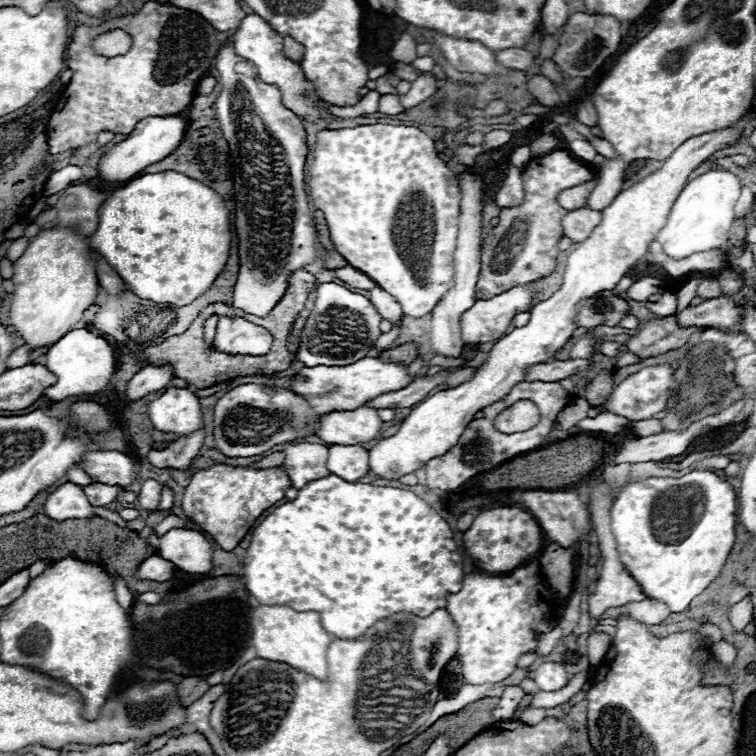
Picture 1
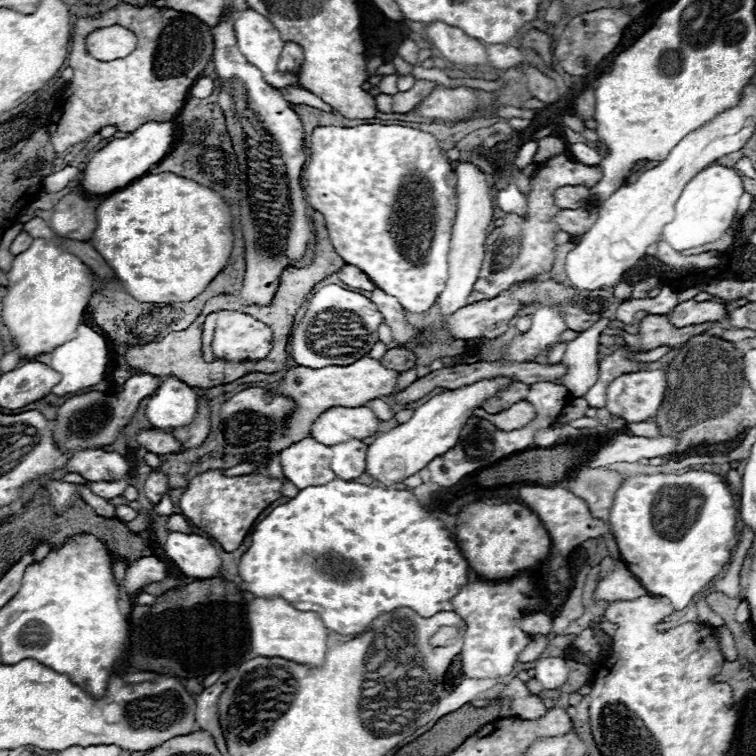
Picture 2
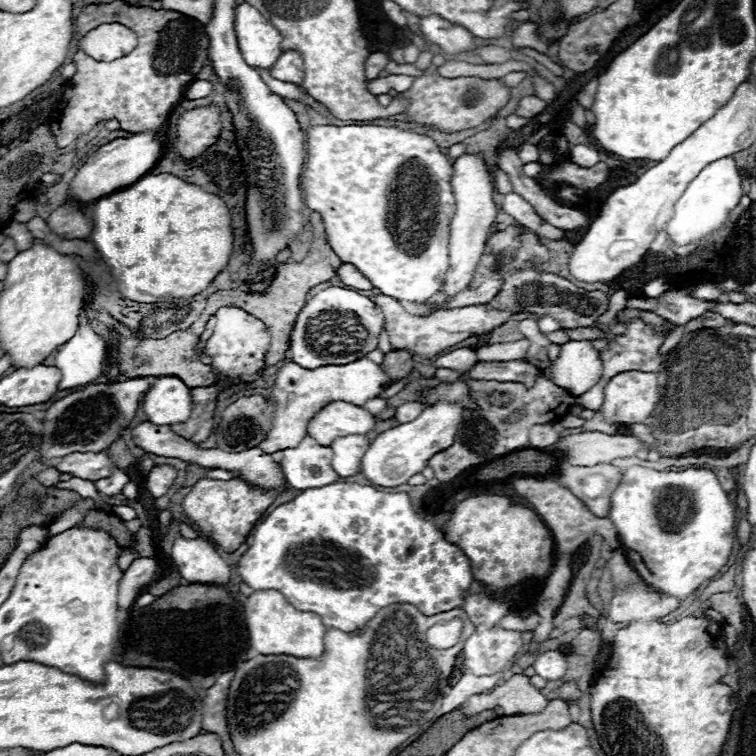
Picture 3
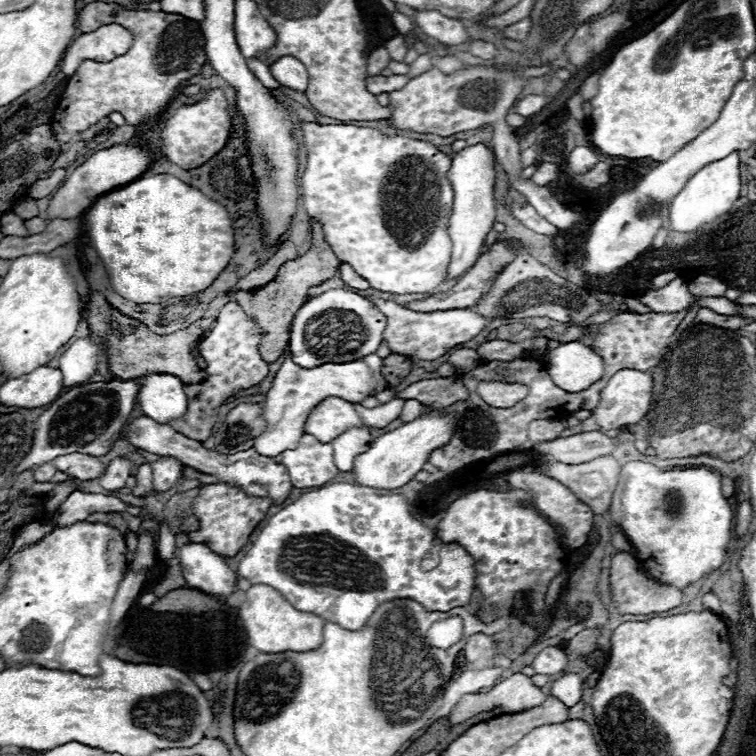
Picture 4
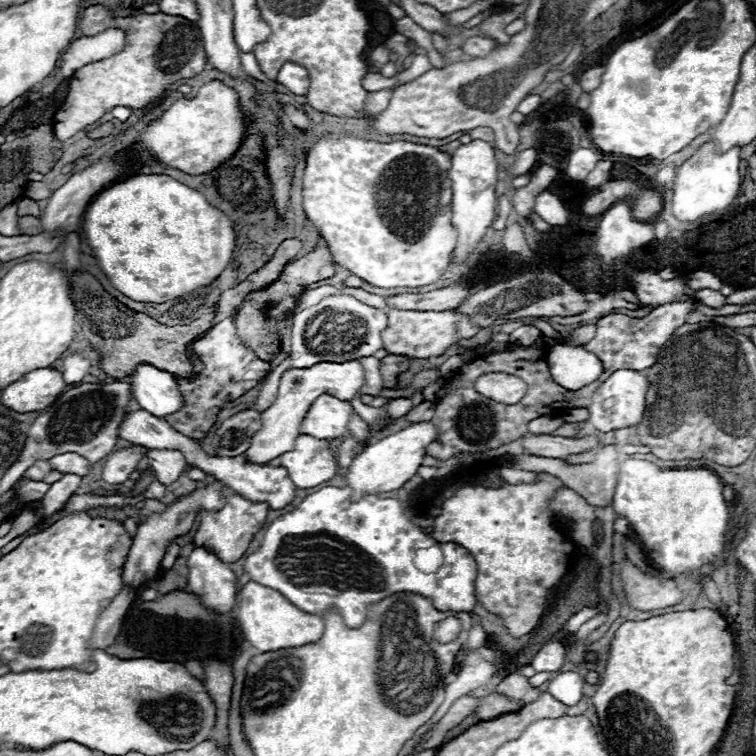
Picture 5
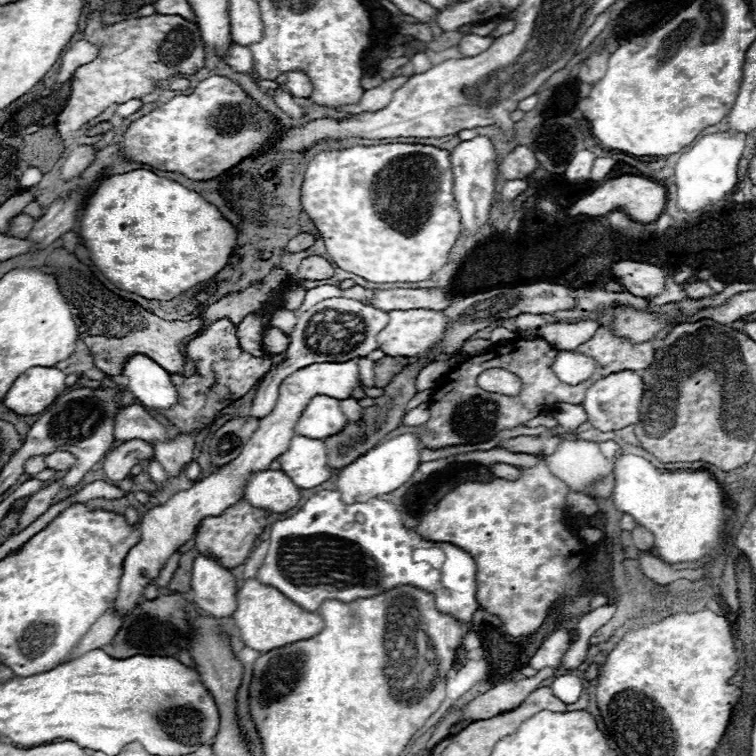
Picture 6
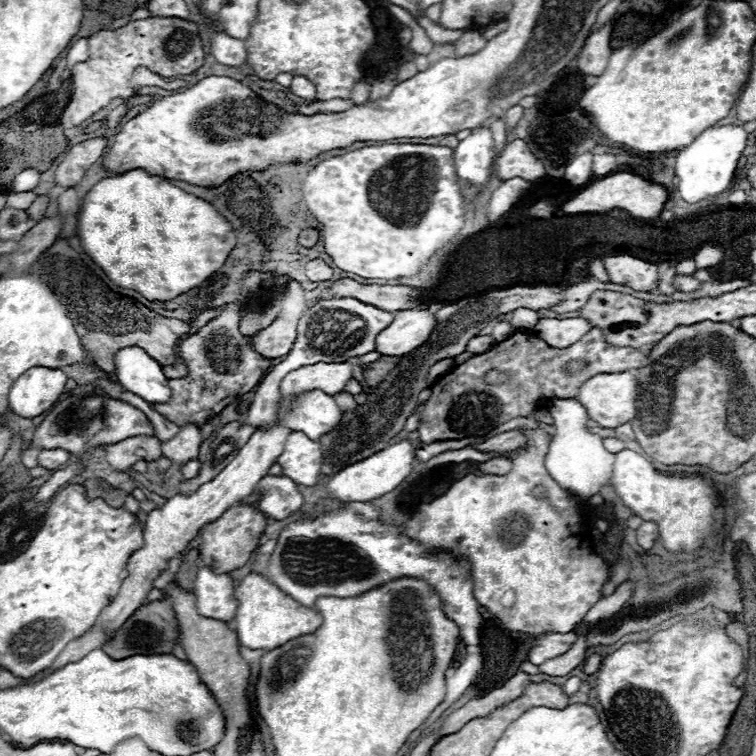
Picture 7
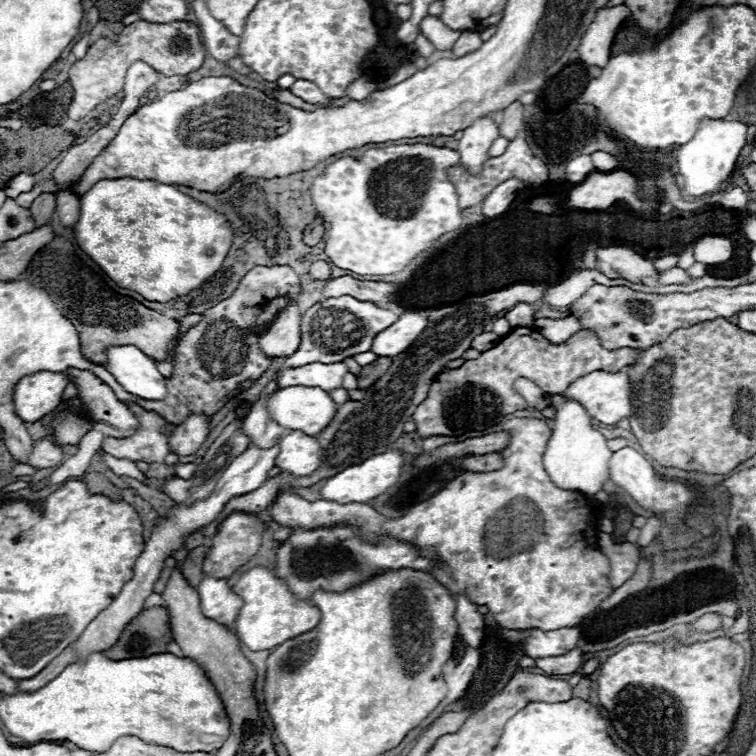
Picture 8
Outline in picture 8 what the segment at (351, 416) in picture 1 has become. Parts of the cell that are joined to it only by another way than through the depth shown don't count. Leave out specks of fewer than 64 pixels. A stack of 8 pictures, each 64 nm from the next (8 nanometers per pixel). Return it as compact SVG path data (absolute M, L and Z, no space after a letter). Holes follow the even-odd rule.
M288 386L270 394L266 410L282 428L302 430L316 436L328 426L338 404L322 388Z

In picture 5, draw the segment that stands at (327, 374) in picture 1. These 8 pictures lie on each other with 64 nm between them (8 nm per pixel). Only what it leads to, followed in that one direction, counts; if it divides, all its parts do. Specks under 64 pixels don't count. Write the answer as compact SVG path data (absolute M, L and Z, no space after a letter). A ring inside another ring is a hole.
M350 360L344 364L338 362L320 362L310 368L294 368L284 372L274 404L262 412L262 428L250 440L250 448L244 452L244 458L252 464L268 464L272 458L294 448L296 436L300 436L300 422L306 416L308 408L320 394L330 394L338 400L352 400L364 382L364 370L358 360Z

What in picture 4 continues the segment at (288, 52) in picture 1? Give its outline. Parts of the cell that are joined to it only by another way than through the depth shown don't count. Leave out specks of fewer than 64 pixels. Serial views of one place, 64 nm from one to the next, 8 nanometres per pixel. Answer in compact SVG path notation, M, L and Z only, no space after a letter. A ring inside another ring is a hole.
M284 56L280 58L272 68L270 68L272 76L286 88L292 88L296 92L306 92L308 86L308 72L304 68L304 64L292 56Z

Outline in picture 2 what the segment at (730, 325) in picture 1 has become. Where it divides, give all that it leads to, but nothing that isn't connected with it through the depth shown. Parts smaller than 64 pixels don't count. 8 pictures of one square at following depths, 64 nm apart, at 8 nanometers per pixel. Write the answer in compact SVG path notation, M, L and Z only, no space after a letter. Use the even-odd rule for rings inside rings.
M686 300L686 302L678 302L676 308L666 316L676 328L684 328L688 324L700 324L700 322L722 322L726 320L726 306L712 300L706 302Z

